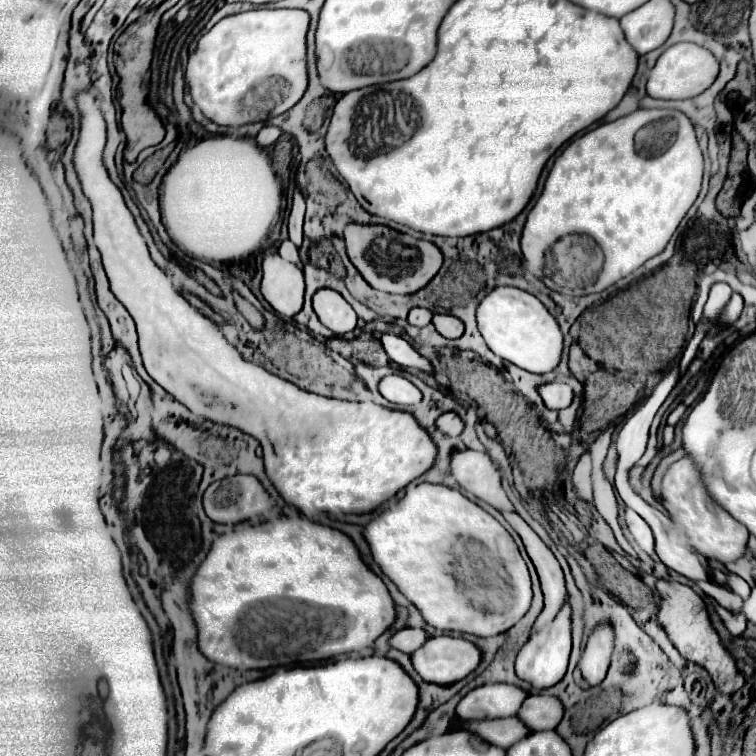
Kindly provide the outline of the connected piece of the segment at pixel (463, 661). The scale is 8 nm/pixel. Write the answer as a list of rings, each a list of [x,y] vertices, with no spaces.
[[[431,638],[423,648],[411,654],[415,670],[425,682],[453,684],[469,676],[481,662],[481,650],[463,638]]]

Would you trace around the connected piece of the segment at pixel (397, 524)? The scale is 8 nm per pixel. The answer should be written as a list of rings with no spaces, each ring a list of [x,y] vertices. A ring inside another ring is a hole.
[[[437,484],[407,486],[405,498],[365,526],[365,538],[381,570],[435,628],[497,636],[507,632],[529,610],[533,596],[529,570],[513,536],[459,490]],[[477,572],[491,572],[491,580],[481,580]]]

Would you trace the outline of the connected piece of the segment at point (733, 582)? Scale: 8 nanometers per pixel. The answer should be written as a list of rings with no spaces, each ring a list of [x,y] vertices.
[[[729,574],[729,588],[737,592],[743,599],[747,599],[751,593],[751,587],[745,580],[741,580],[737,574]]]

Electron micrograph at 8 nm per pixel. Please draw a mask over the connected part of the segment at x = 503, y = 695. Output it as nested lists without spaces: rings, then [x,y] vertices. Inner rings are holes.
[[[485,684],[471,690],[457,704],[457,716],[467,720],[495,720],[517,716],[529,692],[513,684]]]

